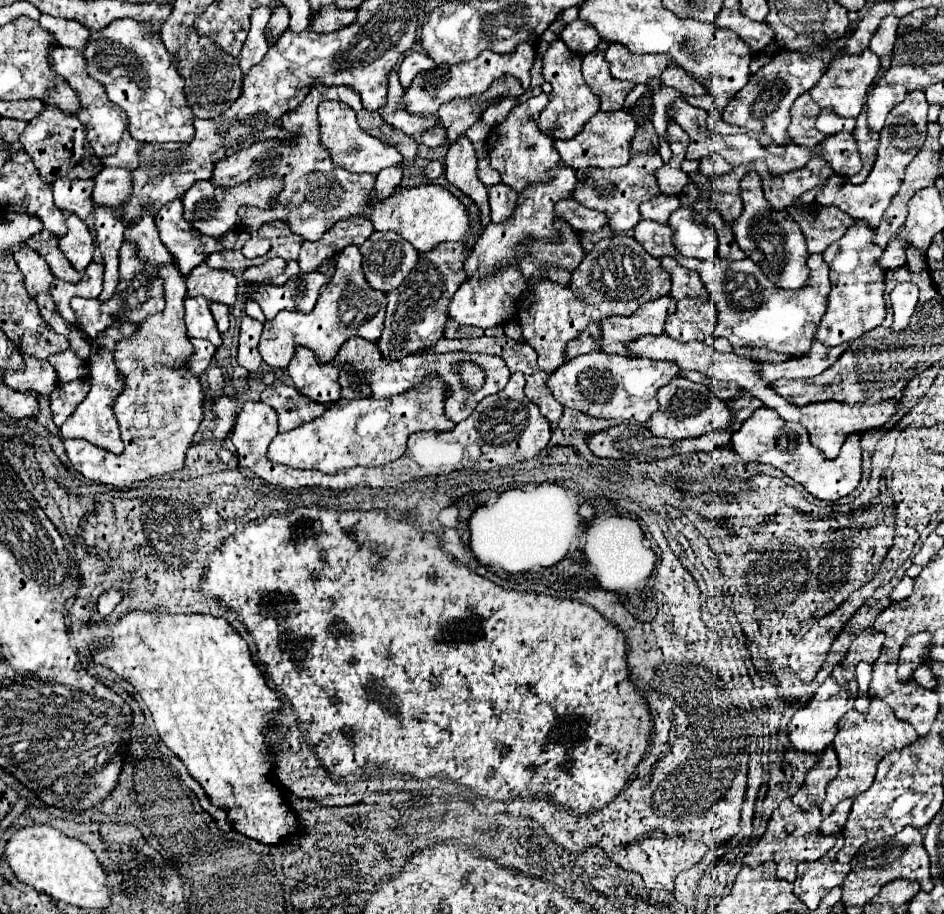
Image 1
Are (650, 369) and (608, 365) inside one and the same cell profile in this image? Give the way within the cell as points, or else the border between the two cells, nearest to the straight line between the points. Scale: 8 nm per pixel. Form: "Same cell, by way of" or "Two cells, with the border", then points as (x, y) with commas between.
Same cell, by way of (630, 377)

